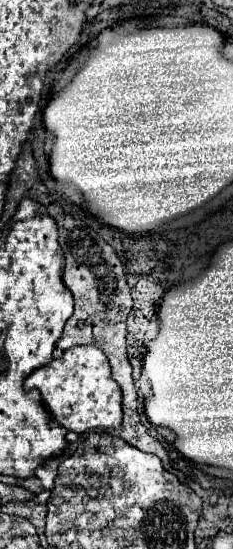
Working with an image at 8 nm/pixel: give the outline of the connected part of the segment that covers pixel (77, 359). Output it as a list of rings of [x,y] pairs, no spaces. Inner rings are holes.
[[[79,345],[63,351],[49,365],[35,369],[25,379],[25,387],[37,387],[53,421],[69,431],[85,433],[95,427],[117,429],[121,425],[121,389],[111,377],[105,353],[95,345]]]

